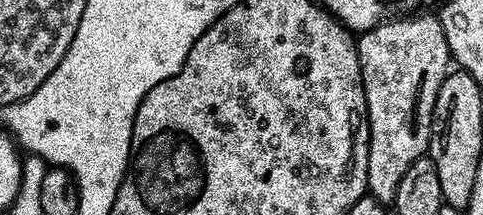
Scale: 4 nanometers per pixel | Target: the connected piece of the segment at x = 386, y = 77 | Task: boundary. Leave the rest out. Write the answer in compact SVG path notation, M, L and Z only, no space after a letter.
M437 16L390 20L383 20L356 41L370 118L370 181L378 181L376 193L382 199L393 194L400 179L404 179L404 171L429 150L436 95L452 65L450 48Z

